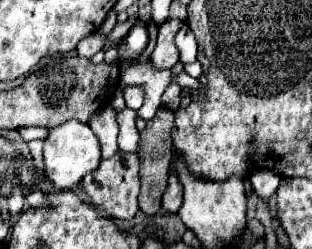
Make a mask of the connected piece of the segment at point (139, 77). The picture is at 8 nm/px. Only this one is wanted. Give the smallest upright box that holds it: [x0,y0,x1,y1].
[118,57,198,121]

